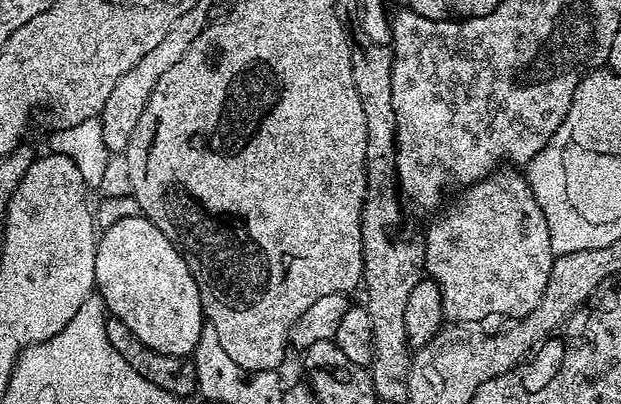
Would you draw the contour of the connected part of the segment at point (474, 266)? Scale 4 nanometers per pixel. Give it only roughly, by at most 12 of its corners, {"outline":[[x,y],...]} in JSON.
{"outline":[[526,175],[468,187],[423,235],[445,317],[543,300],[551,232]]}

